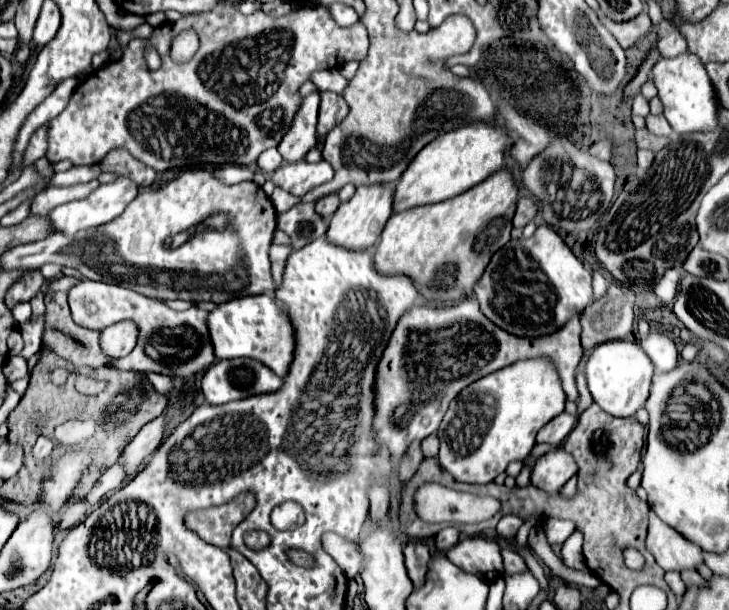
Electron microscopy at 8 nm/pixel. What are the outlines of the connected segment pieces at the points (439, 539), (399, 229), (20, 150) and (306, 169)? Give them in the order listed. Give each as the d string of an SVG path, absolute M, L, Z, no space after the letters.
M446 527L446 529L442 529L442 531L436 535L436 547L438 547L440 551L446 551L446 549L454 547L454 545L458 543L458 539L460 539L460 531L454 529L454 527Z
M502 169L458 197L446 199L442 203L414 207L414 209L406 209L402 213L394 213L388 219L388 223L380 235L378 247L376 247L378 255L374 255L374 263L378 263L376 265L378 273L404 275L404 277L414 279L414 283L418 283L418 287L420 287L420 295L428 303L448 305L448 303L456 303L464 297L472 297L474 285L480 281L492 255L510 241L512 217L516 211L516 197L518 197L518 189L514 185L514 179L512 179L510 171Z
M68 79L68 81L62 81L56 91L46 97L26 119L26 123L22 125L22 131L18 135L18 141L16 141L16 149L14 149L14 163L12 165L18 165L22 161L22 155L24 155L24 149L28 145L28 139L30 135L40 127L44 125L46 121L54 119L66 105L68 105L68 99L74 91L74 79Z
M300 161L300 163L284 163L282 167L278 167L278 171L274 171L272 175L272 181L276 187L282 187L298 197L304 197L314 187L330 181L332 175L334 171L326 161L320 163Z

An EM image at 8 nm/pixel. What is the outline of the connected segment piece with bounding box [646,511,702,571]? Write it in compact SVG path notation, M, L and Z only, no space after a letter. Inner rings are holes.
M650 511L646 547L664 571L684 571L702 565L702 549L666 525L654 511Z

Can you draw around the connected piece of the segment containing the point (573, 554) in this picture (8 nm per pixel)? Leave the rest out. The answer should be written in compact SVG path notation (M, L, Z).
M574 531L562 545L562 563L572 569L586 569L582 559L582 535L578 531Z

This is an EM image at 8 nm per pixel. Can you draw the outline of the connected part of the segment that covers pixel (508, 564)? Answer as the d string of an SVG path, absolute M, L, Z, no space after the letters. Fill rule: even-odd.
M508 547L502 549L502 563L504 563L504 571L510 573L510 575L528 569L526 563L524 563L524 559L514 549L508 549Z

